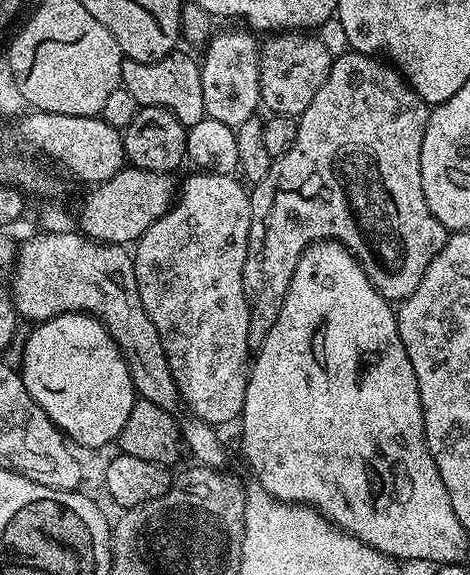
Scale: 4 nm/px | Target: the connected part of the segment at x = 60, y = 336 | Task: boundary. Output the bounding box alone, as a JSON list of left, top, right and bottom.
[18,314,138,447]

